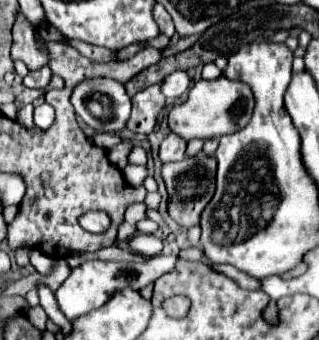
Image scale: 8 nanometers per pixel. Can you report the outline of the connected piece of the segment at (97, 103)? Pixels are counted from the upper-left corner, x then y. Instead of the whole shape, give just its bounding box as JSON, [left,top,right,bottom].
[72,77,132,133]

